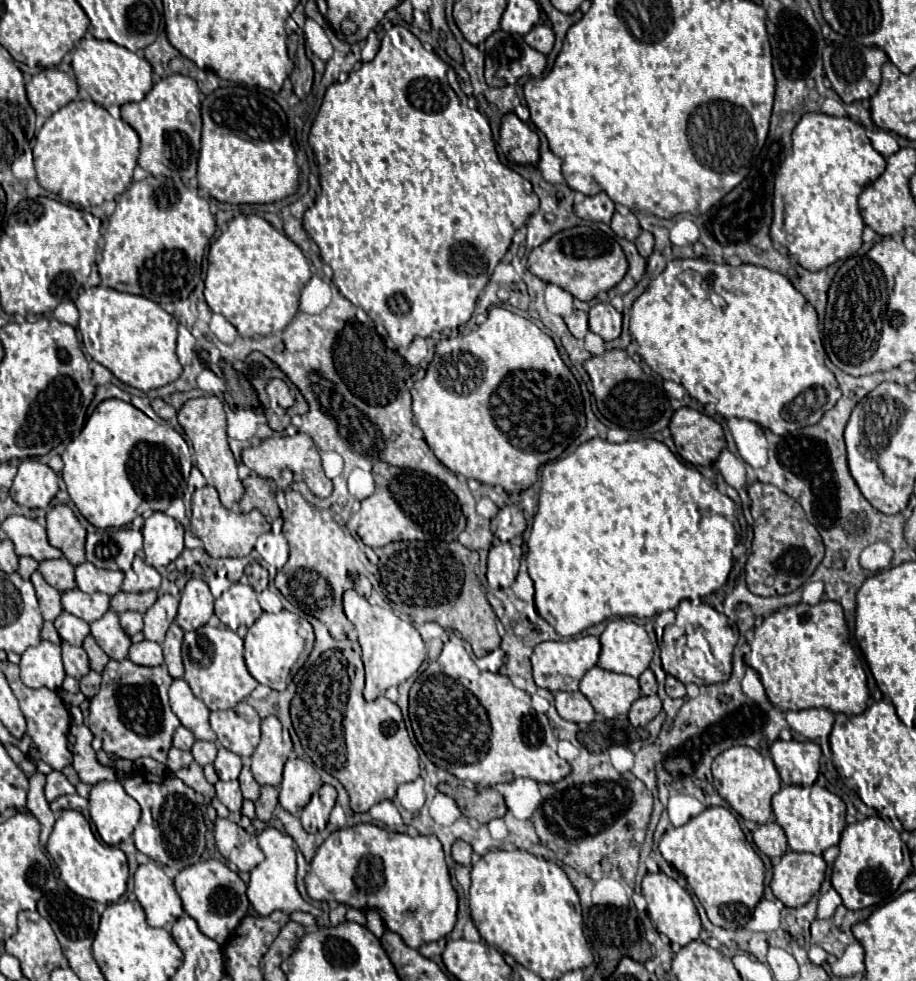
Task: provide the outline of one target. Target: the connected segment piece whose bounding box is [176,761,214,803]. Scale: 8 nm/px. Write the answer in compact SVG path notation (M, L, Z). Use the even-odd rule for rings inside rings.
M192 761L188 767L180 769L180 771L176 773L176 777L182 779L188 787L192 787L196 793L200 793L206 803L210 803L210 799L214 797L214 785L210 785L210 783L204 779L202 767L200 767L196 761Z

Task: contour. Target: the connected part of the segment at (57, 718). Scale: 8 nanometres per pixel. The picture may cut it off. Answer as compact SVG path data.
M14 663L4 665L4 675L6 675L10 687L14 689L14 695L20 703L20 709L22 709L24 717L26 717L26 735L32 739L32 745L30 745L30 751L28 751L26 757L30 761L44 761L56 771L70 765L72 763L72 753L68 751L68 731L70 731L70 721L72 719L70 719L68 707L60 699L60 695L56 691L46 689L46 687L42 687L42 689L26 687L18 677L18 665L14 665Z

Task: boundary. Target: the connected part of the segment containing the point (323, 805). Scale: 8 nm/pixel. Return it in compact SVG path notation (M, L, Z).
M322 785L302 809L300 821L308 833L320 833L327 826L332 807L336 805L336 789L332 785Z

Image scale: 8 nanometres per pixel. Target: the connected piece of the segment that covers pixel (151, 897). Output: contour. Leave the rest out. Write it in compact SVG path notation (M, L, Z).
M152 859L136 869L134 895L146 913L148 925L152 927L168 929L184 913L174 881Z

